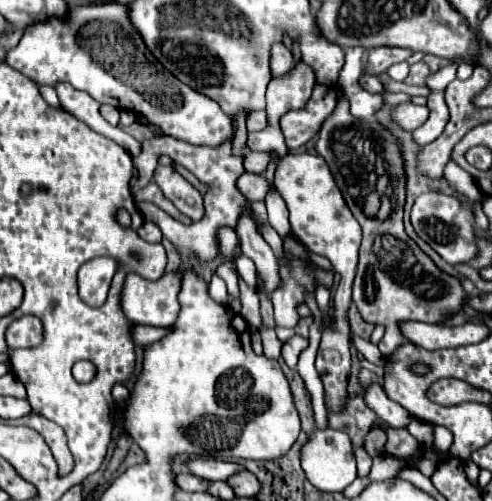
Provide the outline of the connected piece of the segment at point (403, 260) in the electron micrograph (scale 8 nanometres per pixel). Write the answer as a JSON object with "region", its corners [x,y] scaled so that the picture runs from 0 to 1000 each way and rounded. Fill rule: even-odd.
{"region":[[[691,194],[679,226],[659,242],[646,265],[642,297],[646,309],[663,317],[683,369],[736,453],[740,477],[732,489],[732,521],[715,569],[715,601],[744,641],[785,649],[785,665],[768,685],[768,697],[780,713],[789,713],[809,685],[829,685],[813,669],[805,641],[902,645],[907,633],[935,621],[943,577],[927,553],[898,545],[825,469],[817,449],[825,353],[813,293],[776,250],[764,242],[740,246],[720,238],[707,222],[707,198]]]}

